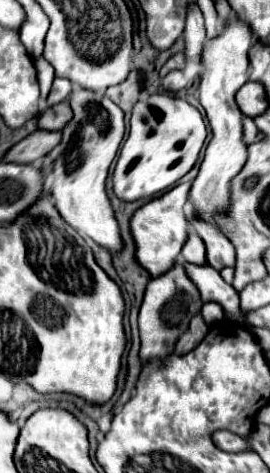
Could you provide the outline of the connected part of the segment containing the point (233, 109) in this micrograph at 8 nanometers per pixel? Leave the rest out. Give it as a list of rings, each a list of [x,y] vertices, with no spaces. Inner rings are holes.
[[[233,20],[223,28],[223,32],[207,40],[203,52],[205,72],[199,86],[199,102],[207,112],[207,120],[213,130],[213,138],[205,150],[201,170],[191,186],[193,214],[205,222],[215,224],[215,214],[225,212],[231,204],[231,180],[241,172],[247,162],[247,144],[243,142],[243,112],[235,102],[237,90],[249,80],[249,60],[247,52],[251,46],[253,34],[245,22]]]

